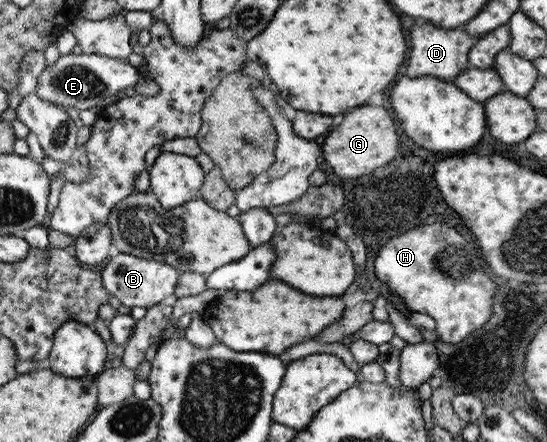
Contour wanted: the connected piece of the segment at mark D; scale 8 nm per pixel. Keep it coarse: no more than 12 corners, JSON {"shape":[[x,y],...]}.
{"shape":[[430,24],[410,30],[406,76],[452,82],[474,37]]}

